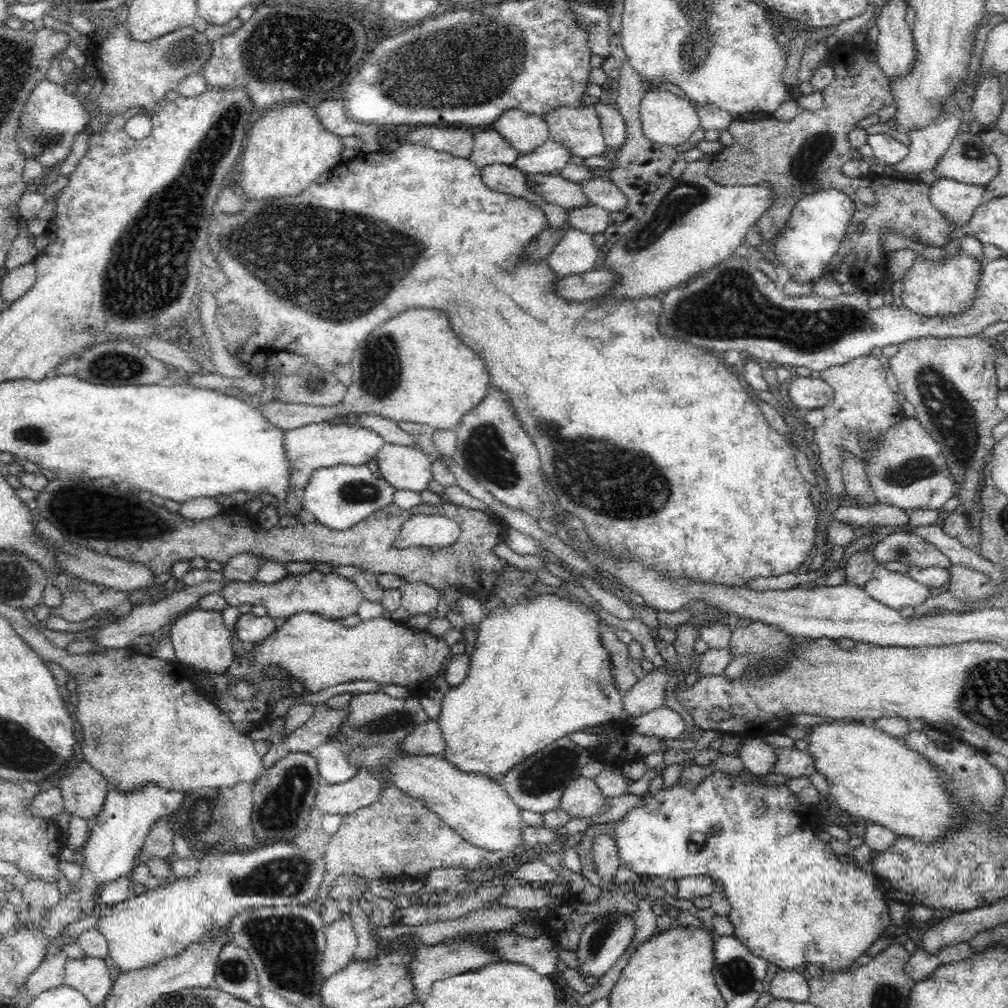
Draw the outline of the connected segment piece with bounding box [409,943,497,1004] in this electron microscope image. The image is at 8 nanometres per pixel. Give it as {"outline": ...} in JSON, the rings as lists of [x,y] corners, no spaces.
{"outline":[[[438,943],[437,945],[422,945],[420,950],[415,953],[415,960],[409,965],[409,976],[413,985],[413,1002],[411,1004],[423,1004],[428,1000],[428,996],[433,988],[434,982],[438,980],[455,976],[467,971],[480,969],[489,963],[497,961],[497,958],[482,949],[480,945],[470,945],[470,943]]]}

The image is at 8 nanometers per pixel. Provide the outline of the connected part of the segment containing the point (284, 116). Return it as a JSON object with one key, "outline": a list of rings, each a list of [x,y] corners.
{"outline":[[[286,103],[266,112],[252,125],[248,146],[240,157],[241,182],[248,200],[298,196],[330,166],[340,161],[341,139],[324,129],[314,117],[314,103]]]}

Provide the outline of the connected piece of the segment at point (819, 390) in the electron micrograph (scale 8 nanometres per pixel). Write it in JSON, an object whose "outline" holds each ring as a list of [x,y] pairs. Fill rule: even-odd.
{"outline":[[[797,377],[788,387],[790,401],[800,407],[804,412],[823,408],[832,400],[832,387],[824,383],[822,379],[813,377]]]}

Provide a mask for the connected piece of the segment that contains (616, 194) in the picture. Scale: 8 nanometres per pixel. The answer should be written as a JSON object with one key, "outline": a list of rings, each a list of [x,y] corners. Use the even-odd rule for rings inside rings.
{"outline":[[[600,172],[595,173],[592,178],[584,179],[580,183],[582,193],[592,205],[599,206],[609,212],[618,212],[626,206],[626,197],[618,190],[618,187],[604,178]]]}

